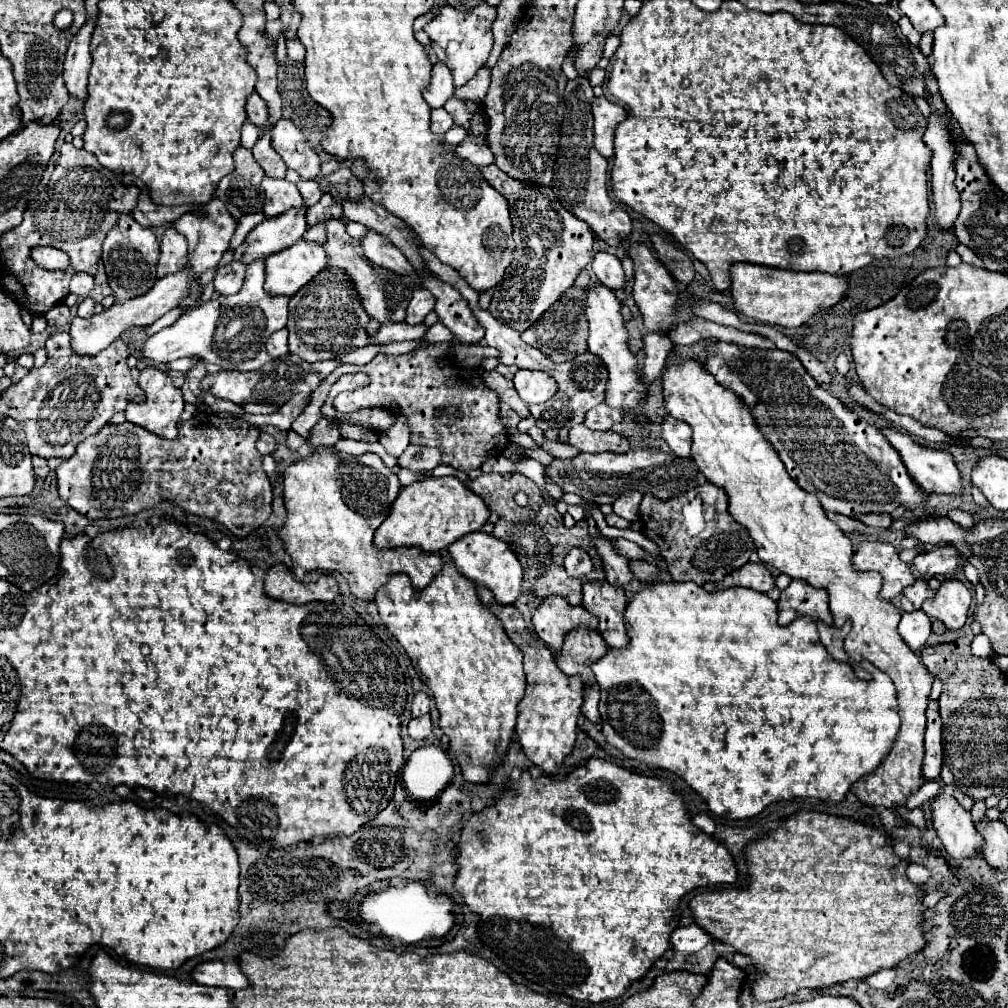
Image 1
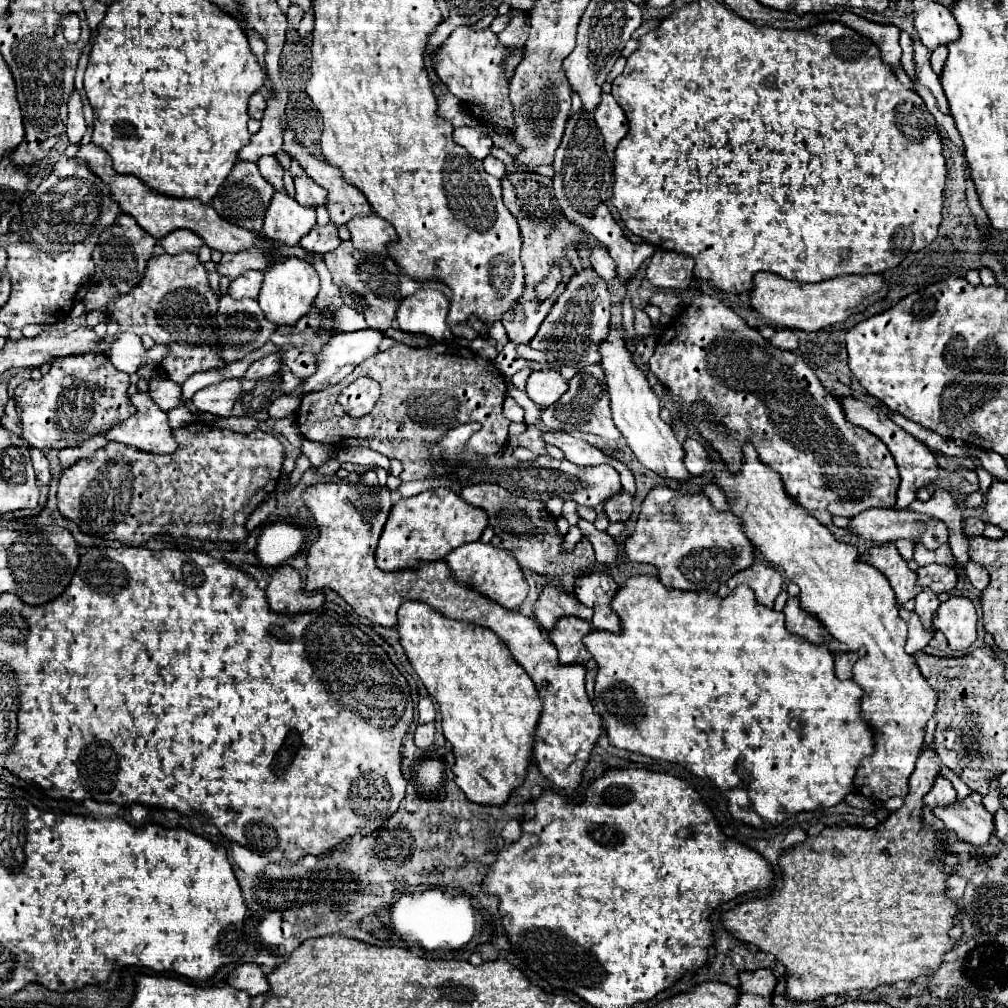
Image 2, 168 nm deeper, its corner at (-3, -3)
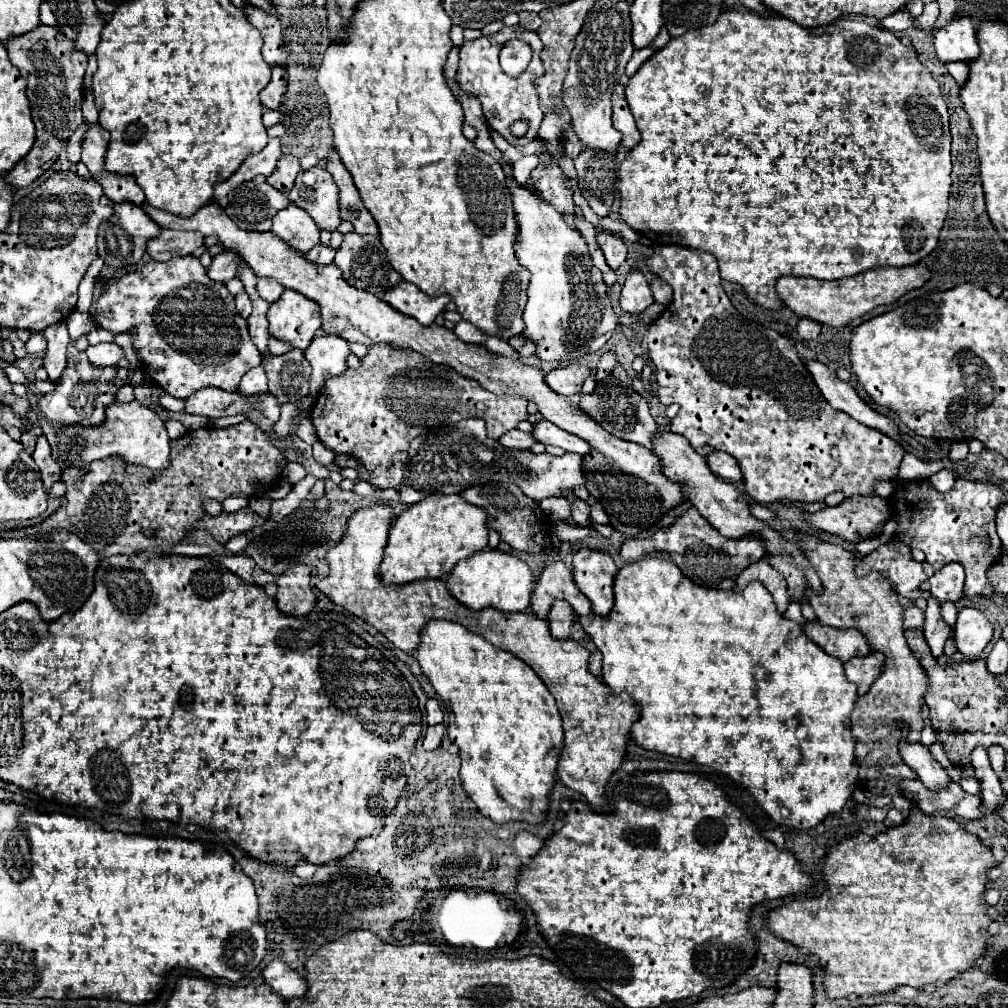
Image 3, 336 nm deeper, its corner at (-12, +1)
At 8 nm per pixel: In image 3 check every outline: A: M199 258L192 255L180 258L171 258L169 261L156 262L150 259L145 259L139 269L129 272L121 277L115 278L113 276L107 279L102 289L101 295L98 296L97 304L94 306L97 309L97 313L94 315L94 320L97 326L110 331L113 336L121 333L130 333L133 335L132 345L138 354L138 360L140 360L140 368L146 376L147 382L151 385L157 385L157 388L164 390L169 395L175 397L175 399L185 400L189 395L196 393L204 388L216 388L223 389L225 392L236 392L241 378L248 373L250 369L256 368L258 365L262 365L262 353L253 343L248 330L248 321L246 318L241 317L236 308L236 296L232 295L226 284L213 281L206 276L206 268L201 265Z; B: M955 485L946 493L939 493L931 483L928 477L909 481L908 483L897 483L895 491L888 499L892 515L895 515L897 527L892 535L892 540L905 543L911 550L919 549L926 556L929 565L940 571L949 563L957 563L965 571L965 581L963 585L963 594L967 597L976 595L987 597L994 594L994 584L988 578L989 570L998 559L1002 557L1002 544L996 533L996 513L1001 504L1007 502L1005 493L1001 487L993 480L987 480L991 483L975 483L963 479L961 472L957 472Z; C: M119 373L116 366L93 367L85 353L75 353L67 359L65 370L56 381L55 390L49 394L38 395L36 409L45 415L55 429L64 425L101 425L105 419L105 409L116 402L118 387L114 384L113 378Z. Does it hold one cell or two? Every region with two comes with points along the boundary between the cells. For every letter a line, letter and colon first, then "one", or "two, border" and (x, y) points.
A: one
B: one
C: one

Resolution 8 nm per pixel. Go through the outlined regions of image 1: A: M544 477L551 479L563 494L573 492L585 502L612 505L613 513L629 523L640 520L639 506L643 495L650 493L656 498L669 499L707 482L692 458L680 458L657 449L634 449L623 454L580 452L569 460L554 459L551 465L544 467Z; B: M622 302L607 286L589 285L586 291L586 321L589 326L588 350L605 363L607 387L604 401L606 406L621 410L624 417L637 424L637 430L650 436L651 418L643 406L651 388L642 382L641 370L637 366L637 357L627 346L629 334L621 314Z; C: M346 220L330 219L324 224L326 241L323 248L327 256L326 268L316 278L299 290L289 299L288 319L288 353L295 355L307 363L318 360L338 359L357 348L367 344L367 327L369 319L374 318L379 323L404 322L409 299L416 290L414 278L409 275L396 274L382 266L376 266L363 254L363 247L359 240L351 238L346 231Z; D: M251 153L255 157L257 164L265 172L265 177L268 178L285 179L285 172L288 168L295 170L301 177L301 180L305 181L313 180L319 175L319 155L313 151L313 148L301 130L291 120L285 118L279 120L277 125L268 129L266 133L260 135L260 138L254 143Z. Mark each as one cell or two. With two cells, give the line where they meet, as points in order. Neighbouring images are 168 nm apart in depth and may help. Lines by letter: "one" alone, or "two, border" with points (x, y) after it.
A: two, border (644, 494), (637, 490), (625, 491), (612, 505)
B: one
C: two, border (326, 267), (338, 267), (348, 276), (359, 296), (360, 306), (370, 318)
D: two, border (268, 130), (272, 148), (287, 168)

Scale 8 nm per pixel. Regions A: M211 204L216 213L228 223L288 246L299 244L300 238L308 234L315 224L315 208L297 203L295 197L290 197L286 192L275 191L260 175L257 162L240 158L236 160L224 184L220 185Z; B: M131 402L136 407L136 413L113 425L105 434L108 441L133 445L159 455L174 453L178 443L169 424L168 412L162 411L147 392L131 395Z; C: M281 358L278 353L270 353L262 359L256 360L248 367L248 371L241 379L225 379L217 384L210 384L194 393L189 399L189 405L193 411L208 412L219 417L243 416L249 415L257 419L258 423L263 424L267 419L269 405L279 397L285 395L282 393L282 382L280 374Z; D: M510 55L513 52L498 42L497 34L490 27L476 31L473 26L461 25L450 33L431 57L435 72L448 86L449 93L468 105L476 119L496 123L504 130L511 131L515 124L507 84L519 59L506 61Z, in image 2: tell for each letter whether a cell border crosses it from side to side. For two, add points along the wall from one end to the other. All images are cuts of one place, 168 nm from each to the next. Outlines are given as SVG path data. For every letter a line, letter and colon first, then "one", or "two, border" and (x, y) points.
A: two, border (275, 191), (263, 216), (261, 233)
B: one
C: two, border (277, 373), (272, 373), (258, 379), (243, 378)
D: one

